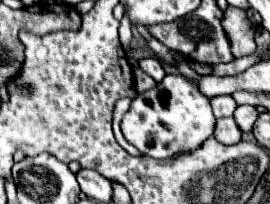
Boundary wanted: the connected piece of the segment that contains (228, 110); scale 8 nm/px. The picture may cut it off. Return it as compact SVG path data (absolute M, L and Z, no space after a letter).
M230 95L212 97L210 103L212 103L212 109L214 109L214 117L216 119L220 119L220 117L232 117L234 115L234 109L238 107L236 101Z

